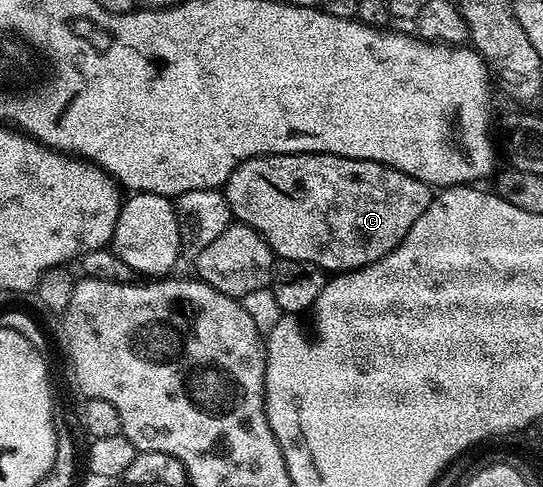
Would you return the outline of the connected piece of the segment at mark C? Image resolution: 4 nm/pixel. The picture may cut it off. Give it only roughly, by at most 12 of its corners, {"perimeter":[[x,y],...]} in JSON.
{"perimeter":[[285,152],[223,194],[280,260],[378,262],[434,192],[385,164]]}

